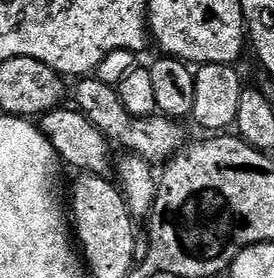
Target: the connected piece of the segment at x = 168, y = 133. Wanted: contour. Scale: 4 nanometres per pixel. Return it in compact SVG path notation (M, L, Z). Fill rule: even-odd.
M84 76L76 86L75 109L80 110L90 120L90 124L97 126L103 132L109 143L121 146L121 151L136 154L145 158L150 164L164 164L173 155L179 153L186 145L184 130L179 121L163 116L149 116L135 118L122 104L117 87L107 86L99 82L95 76Z

